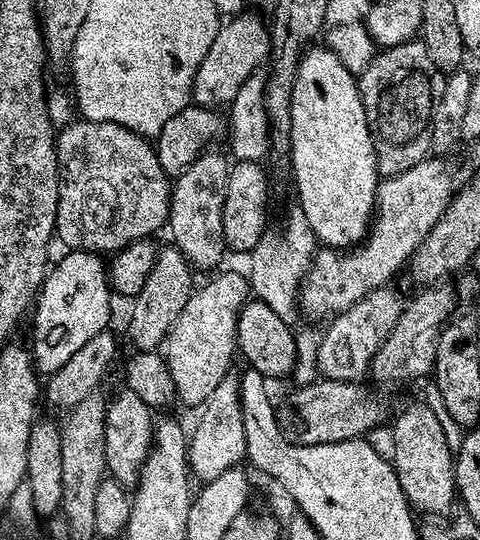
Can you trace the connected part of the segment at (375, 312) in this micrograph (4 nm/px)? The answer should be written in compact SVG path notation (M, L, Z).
M386 285L370 291L361 301L349 309L340 311L330 320L327 331L322 332L320 347L317 349L318 374L324 379L345 379L359 381L368 374L371 359L381 349L385 337L397 325L397 317L403 312L404 296L394 291L394 286Z

